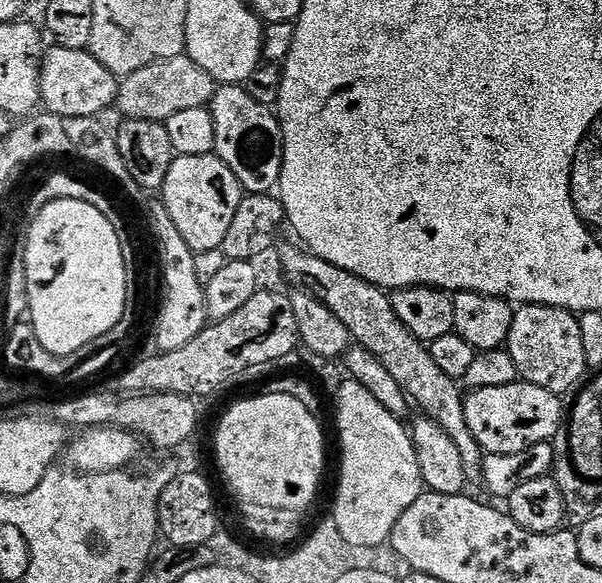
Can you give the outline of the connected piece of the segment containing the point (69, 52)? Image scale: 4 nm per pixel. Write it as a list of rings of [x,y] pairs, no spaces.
[[[57,45],[43,54],[40,73],[40,103],[47,112],[59,118],[92,118],[101,116],[101,111],[113,108],[120,86],[119,76],[114,75],[89,50],[77,51]]]

